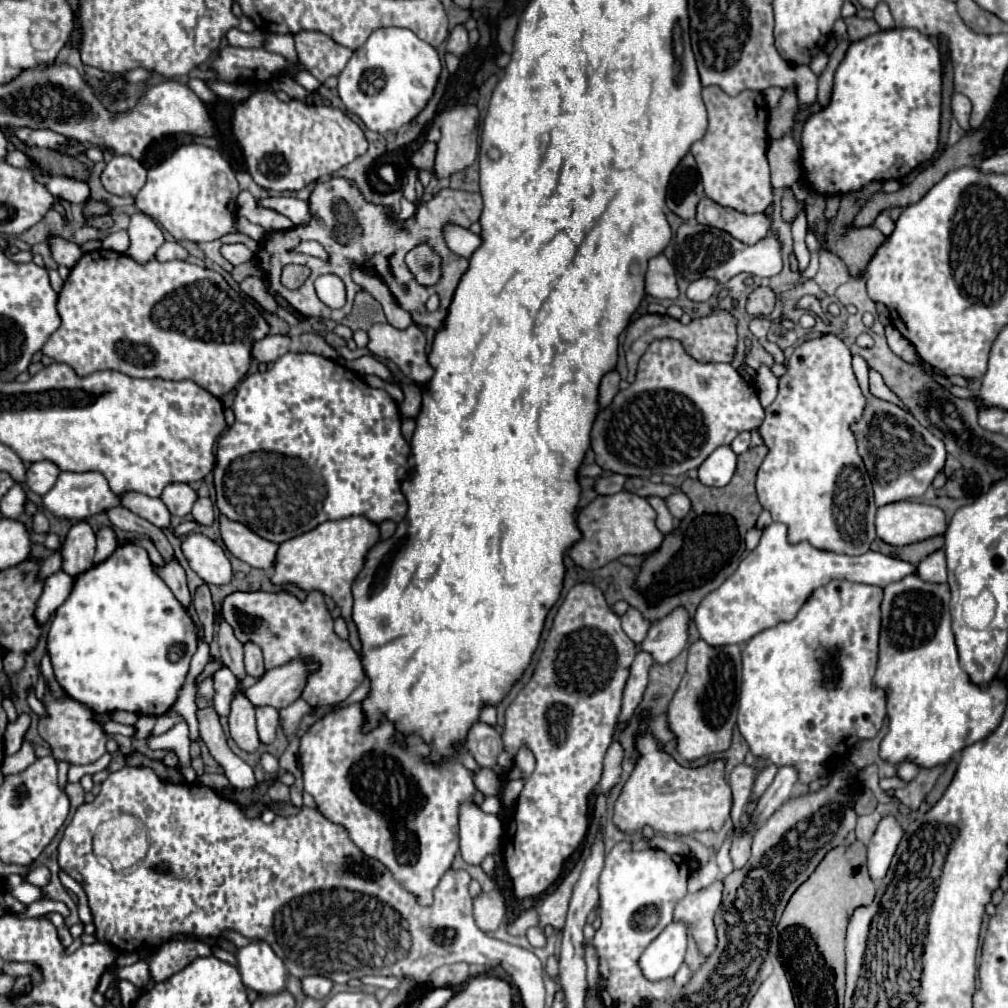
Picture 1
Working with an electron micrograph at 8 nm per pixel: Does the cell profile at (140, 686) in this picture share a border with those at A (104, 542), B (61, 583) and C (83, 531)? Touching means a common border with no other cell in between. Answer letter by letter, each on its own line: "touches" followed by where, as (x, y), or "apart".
A: touches (109, 555)
B: touches (63, 601)
C: touches (83, 571)

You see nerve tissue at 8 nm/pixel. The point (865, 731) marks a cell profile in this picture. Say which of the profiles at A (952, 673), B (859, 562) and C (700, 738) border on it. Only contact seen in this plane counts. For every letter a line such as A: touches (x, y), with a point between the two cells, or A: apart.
A: touches (877, 656)
B: touches (808, 598)
C: touches (740, 685)

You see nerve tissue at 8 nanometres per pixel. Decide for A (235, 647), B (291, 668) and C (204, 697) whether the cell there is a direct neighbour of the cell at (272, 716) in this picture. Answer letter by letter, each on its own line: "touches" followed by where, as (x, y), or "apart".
A: apart
B: touches (268, 705)
C: apart

